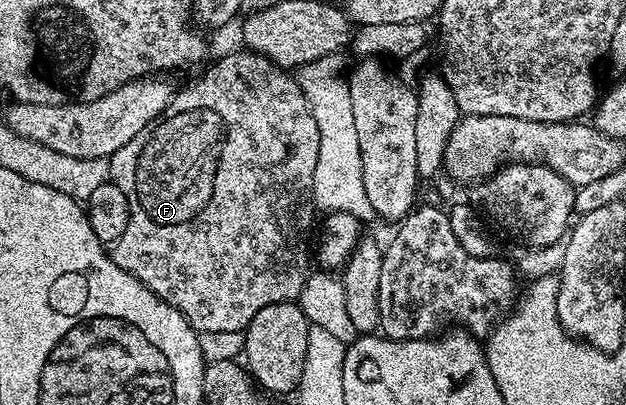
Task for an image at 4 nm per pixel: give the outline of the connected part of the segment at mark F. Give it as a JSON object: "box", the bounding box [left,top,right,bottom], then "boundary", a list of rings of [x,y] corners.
{"box":[109,51,319,333],"boundary":[[[242,51],[232,57],[223,57],[216,63],[215,69],[208,71],[204,77],[196,79],[192,85],[180,88],[175,96],[145,127],[145,131],[137,131],[125,147],[118,149],[109,158],[111,178],[121,191],[125,191],[125,199],[129,199],[129,215],[131,222],[125,227],[125,235],[110,246],[109,256],[129,275],[136,277],[146,289],[153,291],[165,303],[172,305],[195,329],[196,333],[205,331],[243,331],[247,324],[261,311],[261,307],[269,307],[273,303],[286,301],[298,302],[302,289],[306,285],[309,274],[307,267],[307,232],[311,229],[311,220],[317,214],[313,204],[311,188],[313,187],[313,171],[317,171],[317,151],[319,150],[319,132],[317,121],[313,119],[305,95],[301,91],[298,80],[280,65],[274,65],[268,57],[260,53]]]}

